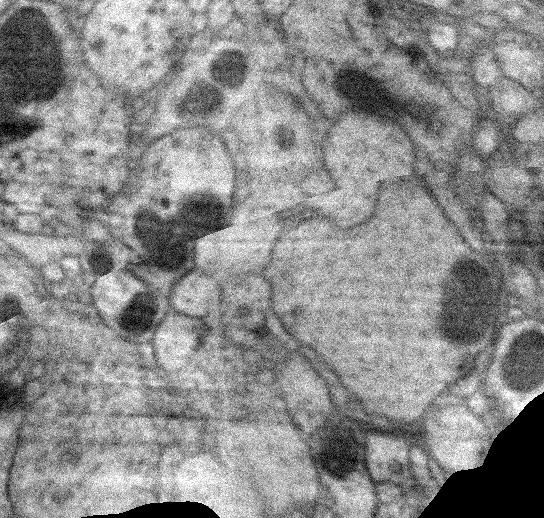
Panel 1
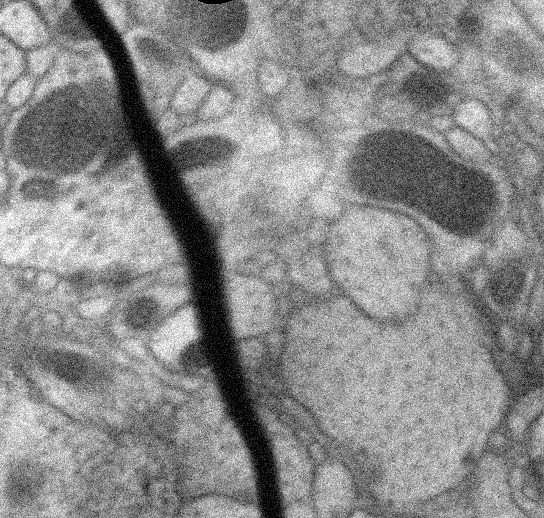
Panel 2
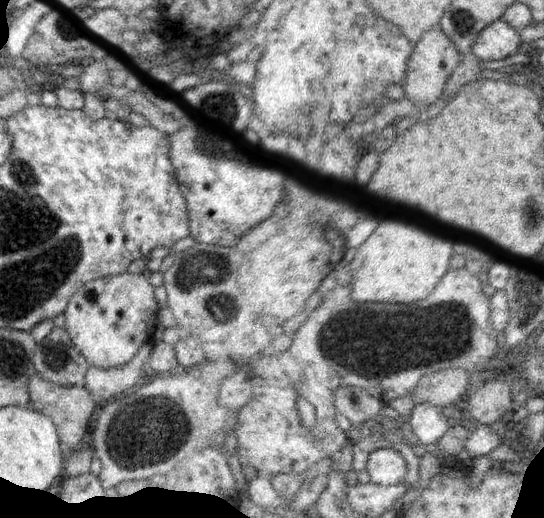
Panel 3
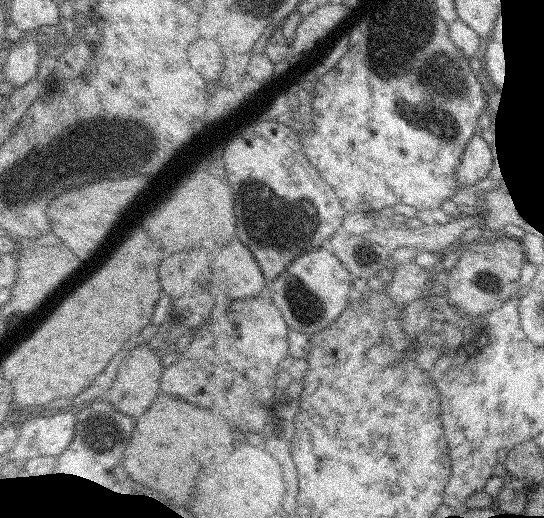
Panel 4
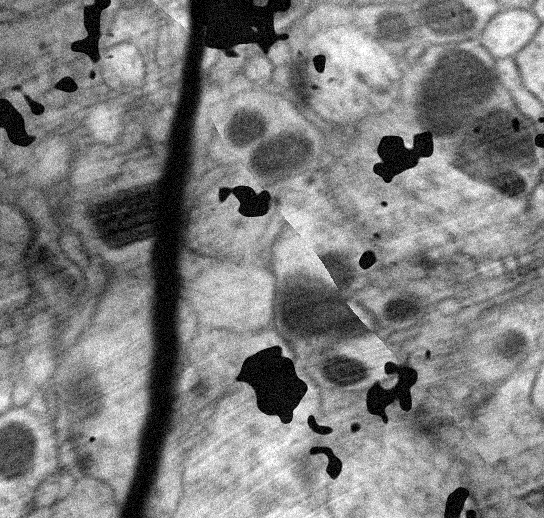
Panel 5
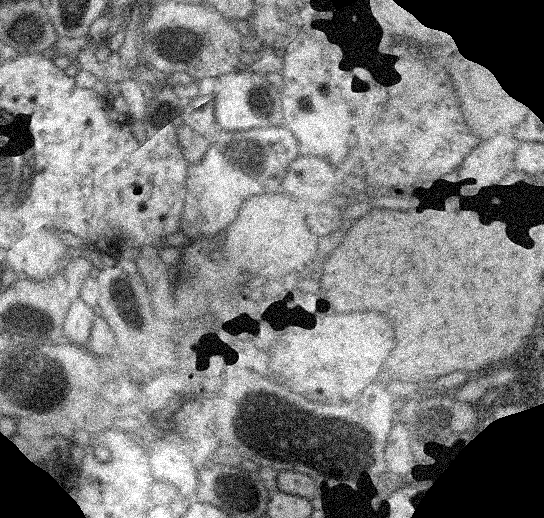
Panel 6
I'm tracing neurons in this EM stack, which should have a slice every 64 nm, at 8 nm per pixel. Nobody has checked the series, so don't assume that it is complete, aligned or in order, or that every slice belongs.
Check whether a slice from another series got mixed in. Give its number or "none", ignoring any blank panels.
none

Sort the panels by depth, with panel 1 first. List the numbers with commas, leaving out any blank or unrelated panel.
1, 4, 5, 3, 2, 6

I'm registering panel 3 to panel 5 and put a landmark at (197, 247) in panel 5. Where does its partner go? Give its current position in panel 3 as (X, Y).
(336, 245)

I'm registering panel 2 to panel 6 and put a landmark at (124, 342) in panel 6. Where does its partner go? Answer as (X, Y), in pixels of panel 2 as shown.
(234, 122)

